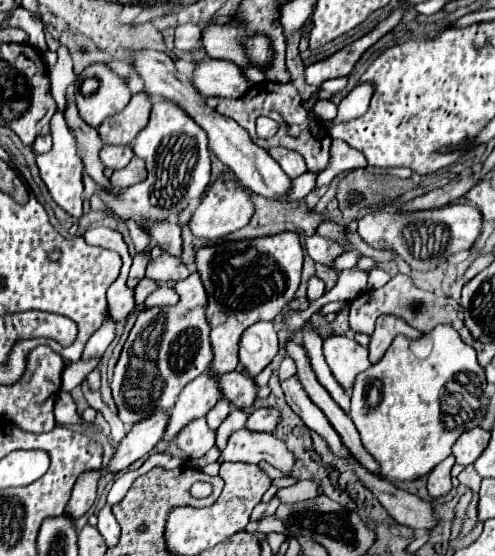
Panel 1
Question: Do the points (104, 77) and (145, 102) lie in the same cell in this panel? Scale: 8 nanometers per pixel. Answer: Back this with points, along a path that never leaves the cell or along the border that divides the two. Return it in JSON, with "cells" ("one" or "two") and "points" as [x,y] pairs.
{"cells":"two","points":[[98,130],[105,119],[112,117],[115,113],[119,113],[129,104],[132,95]]}

